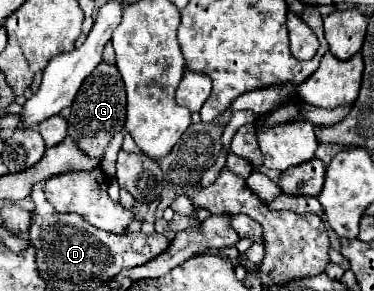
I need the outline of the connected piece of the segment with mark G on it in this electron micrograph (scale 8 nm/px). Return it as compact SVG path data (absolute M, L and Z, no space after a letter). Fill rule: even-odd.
M101 62L89 78L81 84L81 90L77 92L73 104L71 104L71 116L69 116L69 136L77 142L77 146L89 154L91 158L103 158L105 148L111 140L111 136L119 130L123 130L125 122L125 86L121 80L121 74L117 66Z

